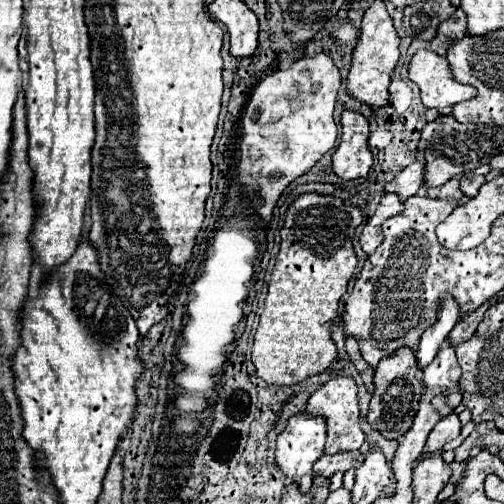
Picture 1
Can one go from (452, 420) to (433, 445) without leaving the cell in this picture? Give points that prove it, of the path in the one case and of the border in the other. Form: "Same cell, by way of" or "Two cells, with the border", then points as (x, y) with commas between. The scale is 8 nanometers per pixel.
Same cell, by way of (443, 435)

